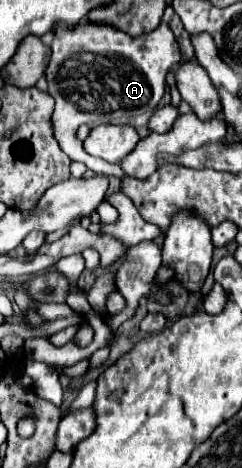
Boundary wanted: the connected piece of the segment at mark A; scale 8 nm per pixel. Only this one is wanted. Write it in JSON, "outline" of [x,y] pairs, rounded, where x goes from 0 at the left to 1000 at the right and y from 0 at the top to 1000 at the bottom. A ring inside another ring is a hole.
{"outline":[[[347,45],[314,58],[231,53],[207,105],[215,122],[190,143],[190,173],[198,199],[231,212],[215,254],[248,314],[298,335],[298,344],[339,344],[405,374],[512,378],[512,365],[488,353],[455,353],[339,327],[339,301],[314,297],[314,276],[331,267],[380,271],[397,263],[446,263],[504,250],[636,241],[678,207],[694,147],[719,135],[744,135],[744,105],[719,71],[694,53],[661,49],[628,71],[545,79],[463,53]]]}

